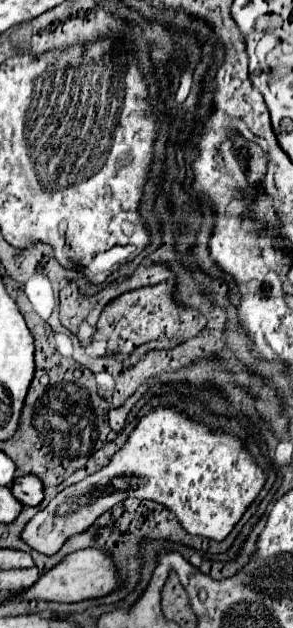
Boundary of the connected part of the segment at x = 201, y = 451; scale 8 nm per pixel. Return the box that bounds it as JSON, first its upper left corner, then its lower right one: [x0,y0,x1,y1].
[21,407,263,555]

